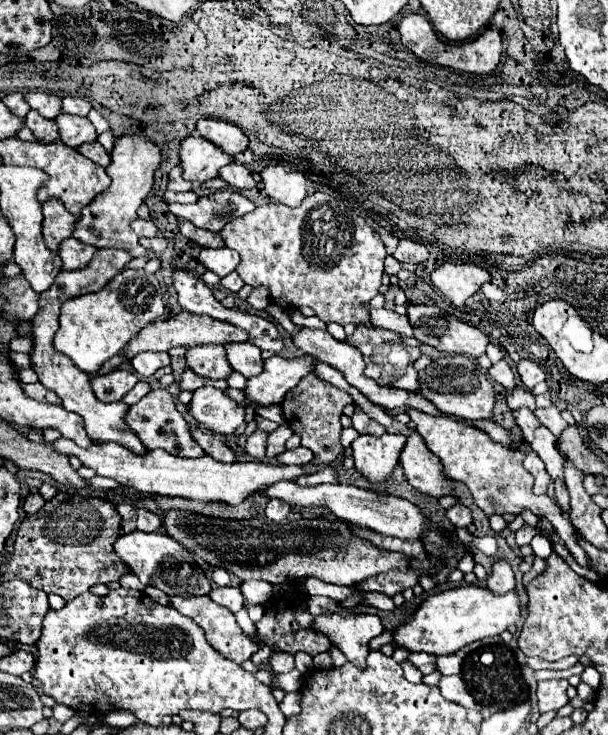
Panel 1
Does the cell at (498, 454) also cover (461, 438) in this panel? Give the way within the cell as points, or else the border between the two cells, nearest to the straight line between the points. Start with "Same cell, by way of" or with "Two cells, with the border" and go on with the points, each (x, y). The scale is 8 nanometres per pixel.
Same cell, by way of (478, 453)

